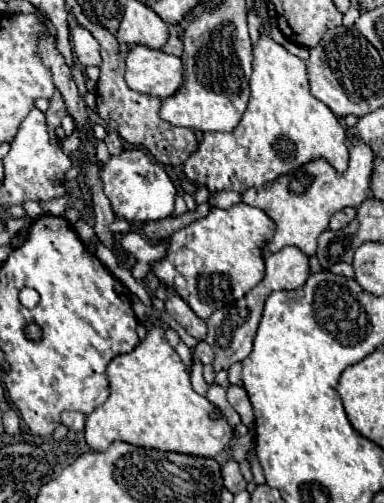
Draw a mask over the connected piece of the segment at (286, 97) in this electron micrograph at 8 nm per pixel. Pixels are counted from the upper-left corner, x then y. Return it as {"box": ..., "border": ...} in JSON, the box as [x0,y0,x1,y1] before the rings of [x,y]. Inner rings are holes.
{"box":[183,35,349,195],"border":[[[261,35],[259,41],[253,45],[253,73],[249,87],[251,97],[239,125],[229,133],[205,133],[203,141],[199,141],[197,145],[197,151],[185,161],[183,171],[189,179],[205,185],[209,193],[215,195],[225,189],[243,193],[249,187],[263,187],[279,175],[285,175],[317,157],[325,157],[337,171],[347,169],[349,155],[345,145],[345,127],[325,103],[321,103],[309,93],[309,77],[305,63],[299,57],[291,55],[283,45],[275,43],[269,35]]]}

